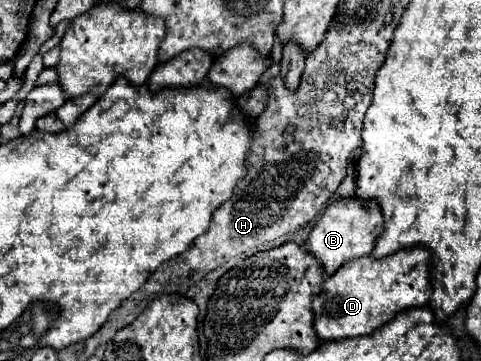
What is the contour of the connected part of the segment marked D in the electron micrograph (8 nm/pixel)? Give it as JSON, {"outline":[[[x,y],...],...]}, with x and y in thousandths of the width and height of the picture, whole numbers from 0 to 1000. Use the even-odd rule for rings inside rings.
{"outline":[[[857,679],[857,690],[832,690],[794,717],[765,706],[765,712],[740,712],[715,729],[707,745],[699,745],[699,756],[678,767],[674,806],[649,839],[653,906],[657,906],[661,934],[669,945],[699,945],[699,939],[719,939],[719,934],[765,928],[790,900],[807,895],[823,867],[840,861],[844,850],[890,845],[898,823],[894,751],[898,751],[898,695],[886,679]]]}

